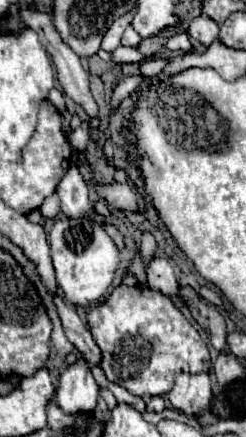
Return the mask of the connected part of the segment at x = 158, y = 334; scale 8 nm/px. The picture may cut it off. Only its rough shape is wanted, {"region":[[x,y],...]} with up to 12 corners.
{"region":[[119,285],[89,307],[105,377],[165,395],[209,349],[163,293]]}

